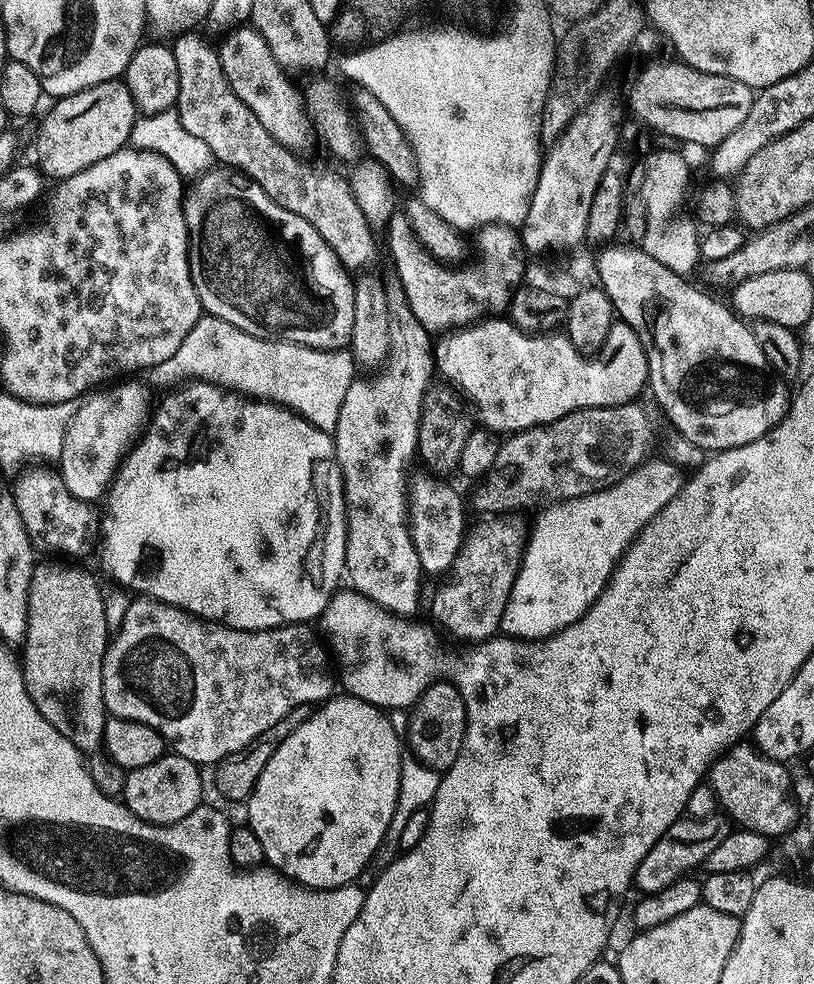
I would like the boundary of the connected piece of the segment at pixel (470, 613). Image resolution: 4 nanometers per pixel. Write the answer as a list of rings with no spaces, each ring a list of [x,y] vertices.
[[[482,524],[465,535],[460,554],[452,563],[448,581],[432,596],[432,616],[452,636],[479,642],[491,640],[505,623],[504,611],[520,568],[522,540],[504,524]]]

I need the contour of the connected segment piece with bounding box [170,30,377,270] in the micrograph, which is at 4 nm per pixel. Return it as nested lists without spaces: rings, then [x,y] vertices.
[[[196,30],[181,32],[173,39],[176,41],[171,41],[170,44],[174,58],[178,62],[178,98],[174,110],[179,114],[182,126],[186,126],[186,130],[190,130],[194,138],[202,138],[202,142],[210,146],[213,157],[221,165],[244,173],[255,184],[262,186],[262,190],[266,190],[266,194],[270,194],[270,198],[274,198],[278,206],[290,210],[290,214],[298,214],[298,218],[306,218],[306,222],[310,222],[310,226],[314,226],[314,230],[322,234],[330,250],[338,254],[345,268],[355,270],[366,267],[376,256],[377,233],[366,222],[362,210],[359,209],[351,183],[345,177],[343,180],[334,169],[319,168],[318,165],[303,160],[293,149],[275,140],[266,130],[266,126],[262,126],[254,110],[250,110],[250,106],[246,106],[246,102],[242,102],[242,98],[238,98],[238,94],[230,90],[226,74],[222,70],[219,51],[206,37],[199,36],[198,33]]]

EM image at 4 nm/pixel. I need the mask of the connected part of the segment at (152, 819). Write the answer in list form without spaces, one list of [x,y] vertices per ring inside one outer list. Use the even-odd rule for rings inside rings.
[[[165,754],[150,762],[150,766],[138,766],[131,769],[124,777],[122,803],[134,813],[139,820],[147,824],[166,826],[177,824],[186,818],[195,808],[201,807],[204,796],[204,780],[200,777],[201,769],[194,762],[175,754]]]

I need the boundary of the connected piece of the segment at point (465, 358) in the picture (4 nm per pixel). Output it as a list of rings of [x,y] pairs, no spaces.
[[[484,318],[479,322],[469,324],[467,326],[458,327],[455,330],[449,331],[447,334],[441,335],[434,344],[434,364],[440,372],[457,388],[458,391],[464,392],[464,396],[470,403],[476,407],[476,412],[480,415],[480,420],[484,423],[485,429],[491,430],[493,433],[511,434],[514,432],[521,432],[527,428],[534,428],[537,424],[552,424],[558,418],[562,418],[566,414],[576,412],[579,408],[613,408],[619,404],[630,404],[637,399],[636,396],[640,391],[645,391],[648,383],[648,353],[646,351],[646,344],[642,339],[641,333],[632,329],[631,324],[623,322],[615,322],[610,326],[610,332],[606,334],[605,342],[600,346],[599,351],[592,354],[585,354],[581,349],[575,347],[568,339],[567,335],[561,334],[559,331],[552,330],[547,334],[533,334],[525,332],[524,329],[516,327],[511,319],[504,318],[504,320],[496,320],[500,318]]]

